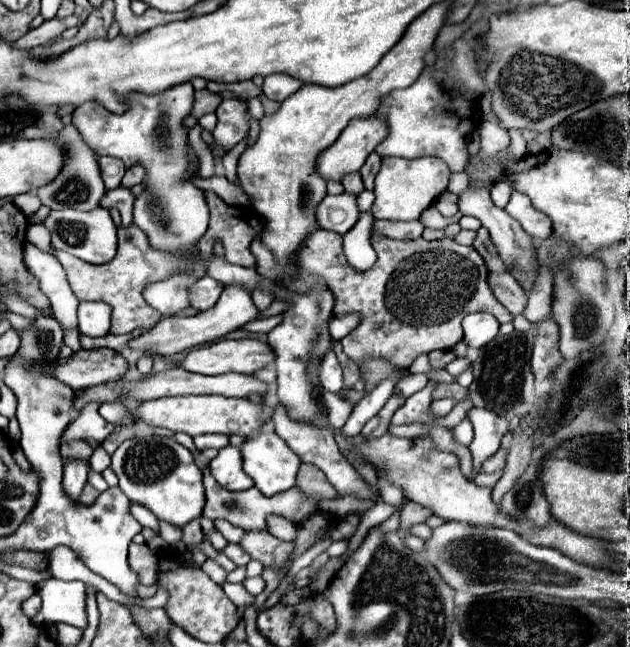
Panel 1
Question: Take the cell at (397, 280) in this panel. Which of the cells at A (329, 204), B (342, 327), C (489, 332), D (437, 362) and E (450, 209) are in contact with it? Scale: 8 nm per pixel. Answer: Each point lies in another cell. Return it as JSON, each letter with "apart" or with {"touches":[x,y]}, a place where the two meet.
{"A":{"touches":[331,231]},"B":{"touches":[355,326]},"C":{"touches":[477,312]},"D":{"touches":[440,350]},"E":"apart"}

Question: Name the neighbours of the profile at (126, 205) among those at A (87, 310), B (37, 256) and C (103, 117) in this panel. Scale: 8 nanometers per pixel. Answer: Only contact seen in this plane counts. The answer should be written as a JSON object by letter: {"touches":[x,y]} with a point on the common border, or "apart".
{"A":"apart","B":"apart","C":{"touches":[133,210]}}

